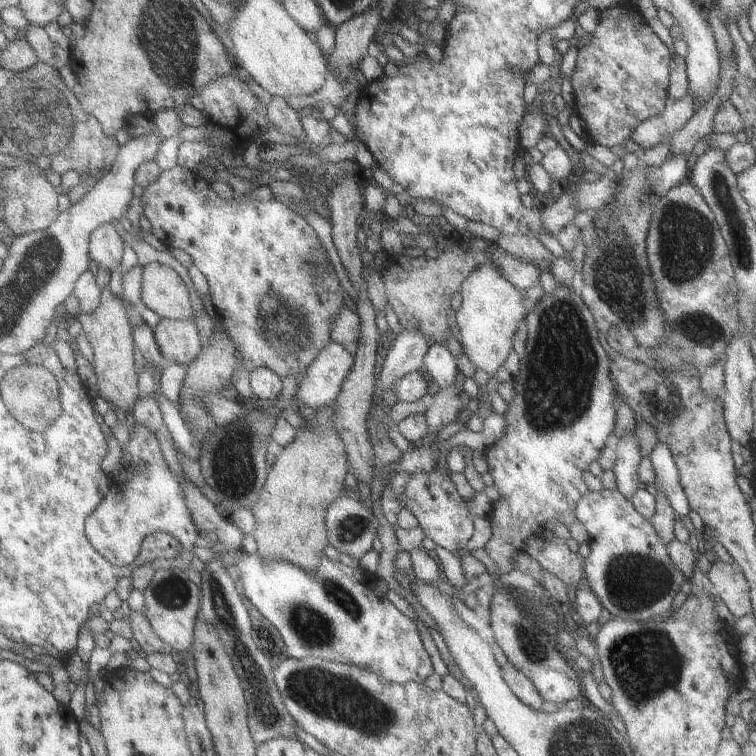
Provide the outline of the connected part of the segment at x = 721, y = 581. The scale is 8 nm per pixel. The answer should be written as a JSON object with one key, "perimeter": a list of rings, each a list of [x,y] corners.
{"perimeter":[[[722,560],[713,562],[707,572],[712,582],[712,592],[720,596],[734,618],[751,613],[749,584],[744,574]]]}

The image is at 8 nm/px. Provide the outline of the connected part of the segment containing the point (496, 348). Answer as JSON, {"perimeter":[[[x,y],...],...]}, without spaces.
{"perimeter":[[[481,260],[476,270],[459,288],[462,304],[456,312],[456,326],[464,354],[478,370],[484,370],[494,377],[513,350],[512,338],[518,324],[528,316],[530,304],[525,292],[508,282],[500,270],[486,260]]]}

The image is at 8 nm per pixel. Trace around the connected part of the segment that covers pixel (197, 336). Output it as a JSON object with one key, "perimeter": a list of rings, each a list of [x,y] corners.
{"perimeter":[[[163,318],[155,331],[167,364],[192,366],[205,347],[195,318]]]}

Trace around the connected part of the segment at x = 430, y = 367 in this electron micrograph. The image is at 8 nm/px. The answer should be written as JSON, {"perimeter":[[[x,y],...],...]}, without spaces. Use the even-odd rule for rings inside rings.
{"perimeter":[[[432,344],[428,348],[420,369],[426,372],[438,384],[440,389],[446,388],[448,384],[455,382],[459,370],[457,357],[441,344]]]}

